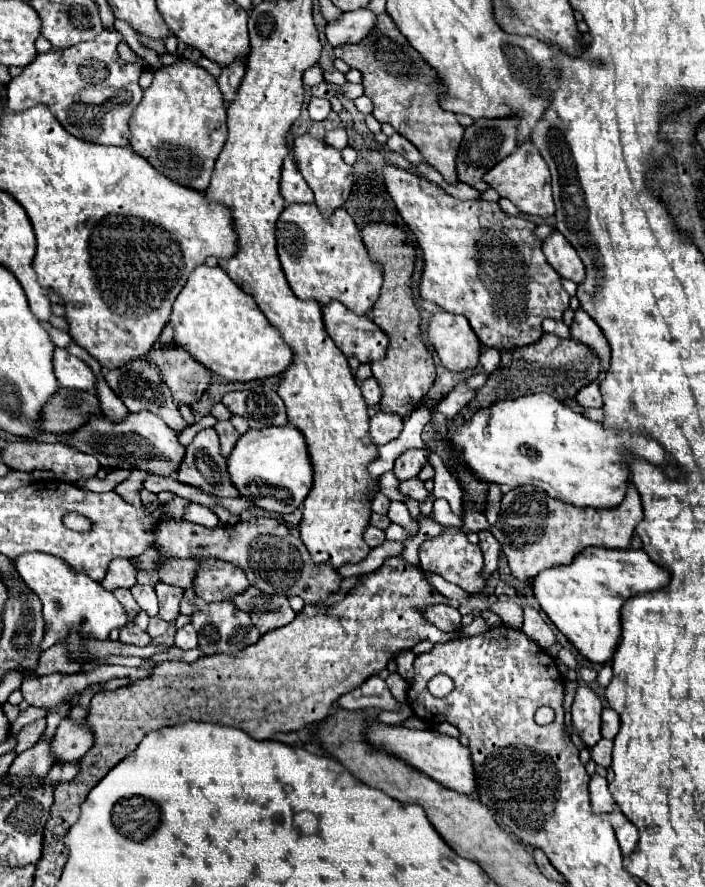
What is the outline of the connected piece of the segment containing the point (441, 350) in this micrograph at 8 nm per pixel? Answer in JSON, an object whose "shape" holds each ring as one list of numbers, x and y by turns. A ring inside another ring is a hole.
{"shape":[[449,312,433,314,429,322,429,340,447,370,463,372,479,366,481,342,465,316]]}

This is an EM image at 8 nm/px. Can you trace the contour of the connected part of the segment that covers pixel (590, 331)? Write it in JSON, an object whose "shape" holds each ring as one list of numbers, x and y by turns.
{"shape":[[581,308,575,310,575,318,571,324,571,336,575,340,581,340,583,344,589,344,597,352,597,356,601,358,605,368,609,366,609,342,607,342,605,334,601,332,601,328,597,326,597,322,593,318,589,318]]}

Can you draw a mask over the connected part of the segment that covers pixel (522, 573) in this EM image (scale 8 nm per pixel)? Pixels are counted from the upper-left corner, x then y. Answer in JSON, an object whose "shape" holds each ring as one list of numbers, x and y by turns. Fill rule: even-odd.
{"shape":[[633,484,627,488,625,500,611,510,595,510,595,508,577,508,559,500,553,500,547,492,535,488,515,488,501,498,501,512,495,526,491,526,493,536,499,540,503,554,507,556,511,574,527,584,539,572,571,564,573,558,589,548,629,548,635,526,643,520,643,506,639,500,639,492]]}

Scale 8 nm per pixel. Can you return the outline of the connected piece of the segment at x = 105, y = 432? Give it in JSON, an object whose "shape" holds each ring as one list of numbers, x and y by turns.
{"shape":[[149,410,129,412,125,420,117,422,117,432,111,432,111,420,105,416,89,418,81,428,69,432,69,438,63,442,69,448,75,448,85,454,93,454,103,468,127,468,127,470,145,470,157,476,173,476,183,458,185,448,179,442,175,430,171,430,159,416,151,414]]}

